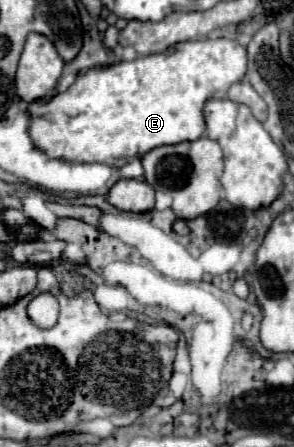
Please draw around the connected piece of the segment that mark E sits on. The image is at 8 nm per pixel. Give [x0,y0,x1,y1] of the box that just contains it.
[29,38,247,168]

